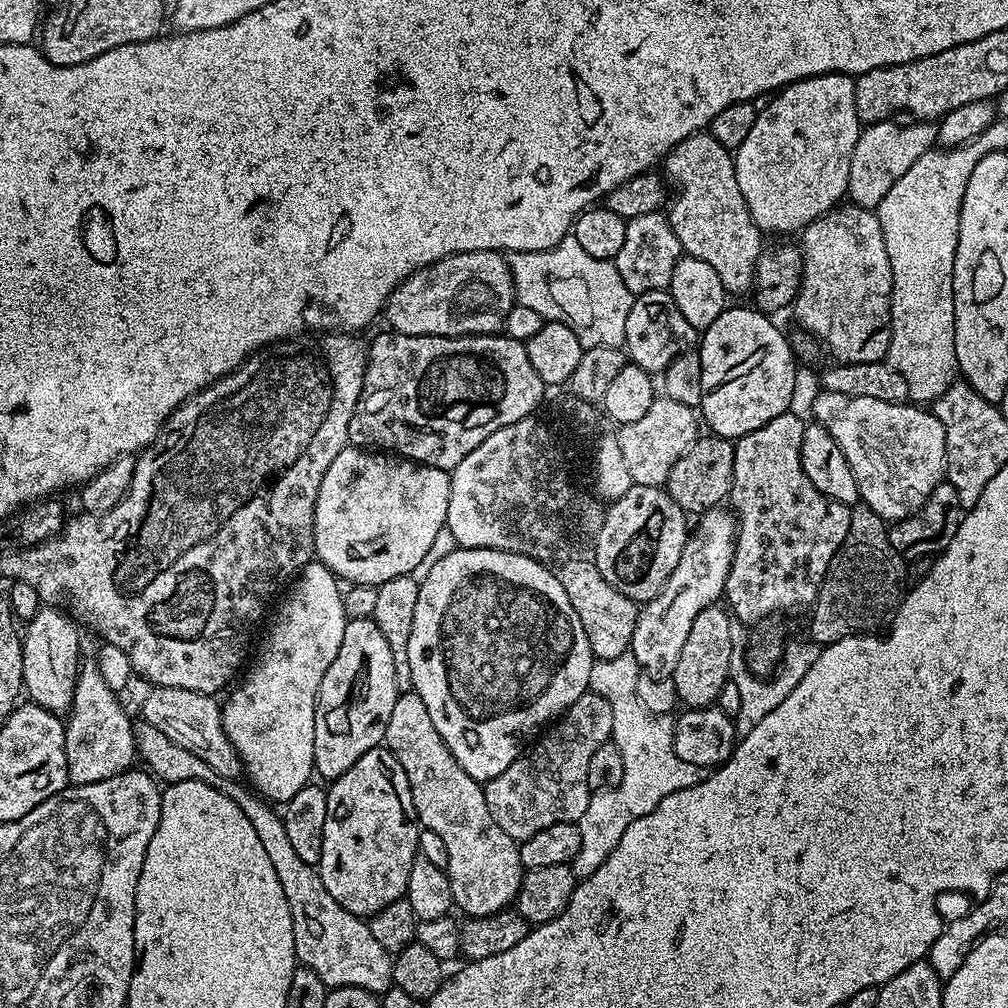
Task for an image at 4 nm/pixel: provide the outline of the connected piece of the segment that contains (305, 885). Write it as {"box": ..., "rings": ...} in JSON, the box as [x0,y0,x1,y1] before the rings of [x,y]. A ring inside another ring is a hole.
{"box":[226,781,392,994],"rings":[[[229,781],[229,786],[226,786],[228,797],[251,819],[258,840],[265,847],[266,854],[273,863],[278,882],[282,885],[282,892],[286,894],[294,926],[297,961],[303,967],[314,970],[322,978],[325,987],[358,986],[359,989],[383,994],[392,986],[391,953],[375,941],[365,919],[353,915],[334,901],[330,892],[326,890],[317,867],[302,862],[302,858],[295,853],[294,846],[287,837],[283,817],[277,811],[275,813],[258,792],[245,783],[242,785],[234,781]]]}

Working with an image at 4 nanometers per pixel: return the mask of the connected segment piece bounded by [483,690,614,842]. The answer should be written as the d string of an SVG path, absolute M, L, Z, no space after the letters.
M589 690L582 694L582 698L578 698L578 702L570 705L560 722L561 724L549 736L541 735L527 751L510 766L506 766L506 770L502 770L498 778L489 780L483 785L486 806L490 806L494 822L498 822L498 826L502 826L502 830L506 830L506 834L510 834L510 838L517 842L529 840L531 836L538 834L538 830L546 830L546 826L554 826L558 822L577 823L582 814L586 814L590 795L586 770L590 770L590 758L594 750L609 743L614 726L614 713L611 712L610 702L606 702L606 698Z

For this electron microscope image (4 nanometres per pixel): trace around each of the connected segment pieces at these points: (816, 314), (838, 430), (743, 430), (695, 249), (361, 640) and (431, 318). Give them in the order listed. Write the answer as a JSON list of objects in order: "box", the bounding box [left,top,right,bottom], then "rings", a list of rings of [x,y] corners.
[{"box":[794,206,892,364],"rings":[[[836,206],[803,229],[804,279],[794,307],[805,333],[822,341],[841,364],[878,364],[888,355],[892,337],[892,267],[886,254],[880,217],[873,209]]]},{"box":[811,391,948,522],"rings":[[[817,391],[812,400],[811,419],[830,430],[830,438],[838,442],[842,454],[850,462],[850,470],[854,474],[854,482],[858,482],[860,500],[874,510],[885,522],[904,519],[913,510],[920,507],[922,501],[931,496],[946,476],[948,455],[946,454],[946,434],[942,430],[942,422],[933,416],[931,411],[912,402],[895,404],[882,402],[882,398],[862,398],[841,392]]]},{"box":[698,306,798,436],"rings":[[[728,306],[699,337],[702,396],[698,412],[703,423],[708,423],[711,435],[745,436],[793,407],[798,360],[790,340],[788,344],[768,320],[771,319],[755,307]]]},{"box":[662,131,762,293],"rings":[[[711,131],[695,132],[672,148],[662,168],[681,188],[672,209],[666,212],[681,249],[689,256],[697,256],[702,262],[710,262],[718,278],[722,278],[725,293],[744,292],[748,287],[751,289],[756,278],[756,263],[762,251],[762,231],[751,217],[742,191],[738,188],[733,153],[724,148]]]},{"box":[314,619,398,781],"rings":[[[349,619],[346,630],[342,634],[342,646],[338,646],[338,658],[330,662],[330,670],[322,678],[322,686],[316,699],[316,717],[314,718],[314,772],[321,781],[336,780],[362,754],[371,748],[381,747],[386,734],[386,722],[390,722],[390,714],[394,710],[394,702],[398,693],[394,682],[394,658],[390,655],[390,646],[386,638],[382,638],[382,630],[369,619]]]},{"box":[386,252,517,336],"rings":[[[463,252],[448,256],[445,260],[439,260],[429,268],[424,268],[409,276],[395,292],[392,293],[386,305],[386,317],[388,316],[387,327],[401,332],[402,334],[414,334],[415,336],[495,336],[501,331],[506,322],[506,318],[512,310],[513,304],[517,303],[516,287],[512,281],[512,270],[509,261],[499,252]]]}]

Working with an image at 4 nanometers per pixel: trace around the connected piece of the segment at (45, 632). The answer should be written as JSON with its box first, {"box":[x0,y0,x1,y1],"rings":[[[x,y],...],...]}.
{"box":[20,606,81,714],"rings":[[[41,606],[36,611],[36,617],[27,621],[25,628],[28,629],[23,629],[20,645],[22,650],[22,678],[24,679],[22,688],[26,696],[28,692],[27,699],[31,703],[42,706],[47,712],[64,714],[71,709],[74,690],[76,689],[78,665],[81,663],[80,632],[76,629],[77,621],[75,619],[72,621],[66,613],[59,612],[58,609],[59,607],[56,606]]]}

